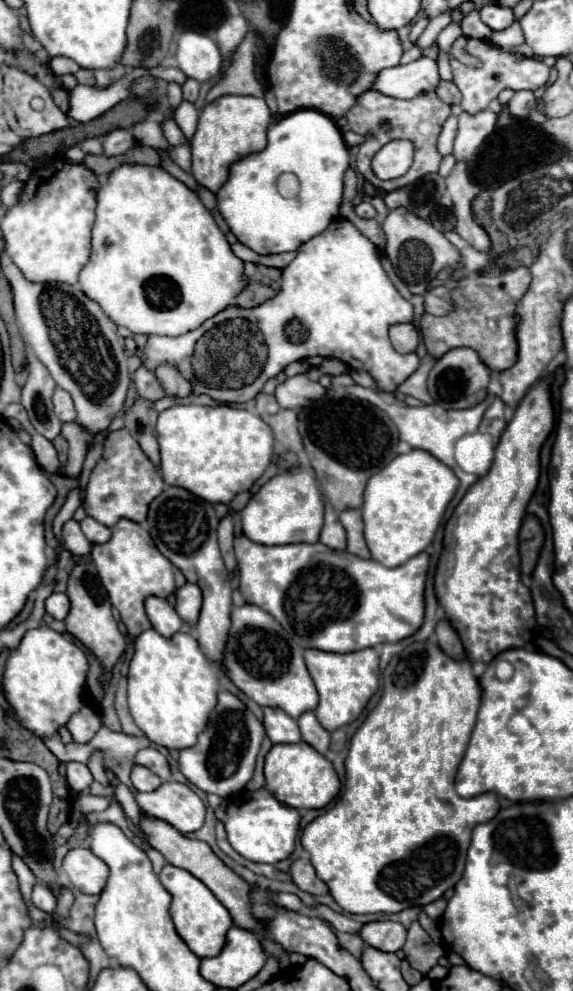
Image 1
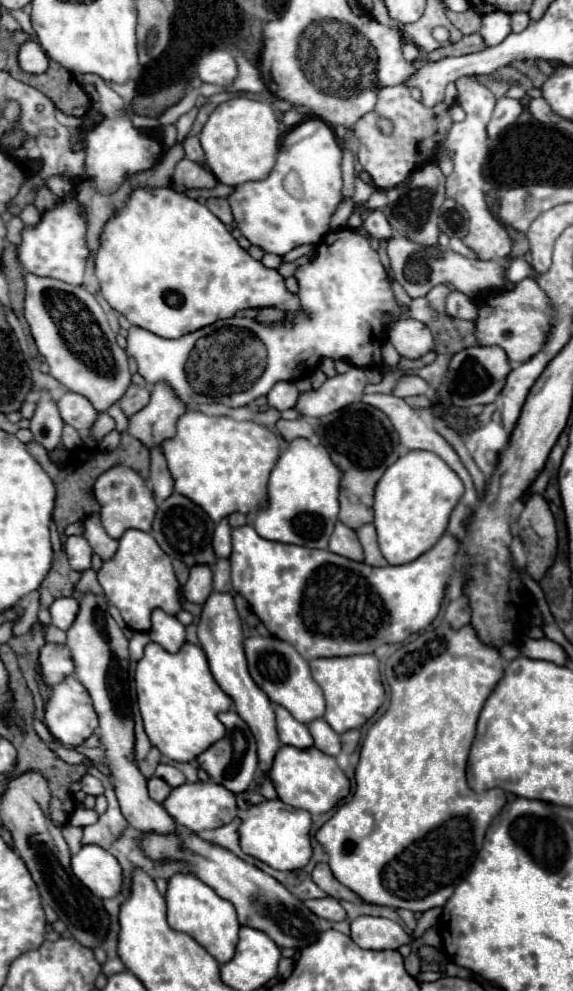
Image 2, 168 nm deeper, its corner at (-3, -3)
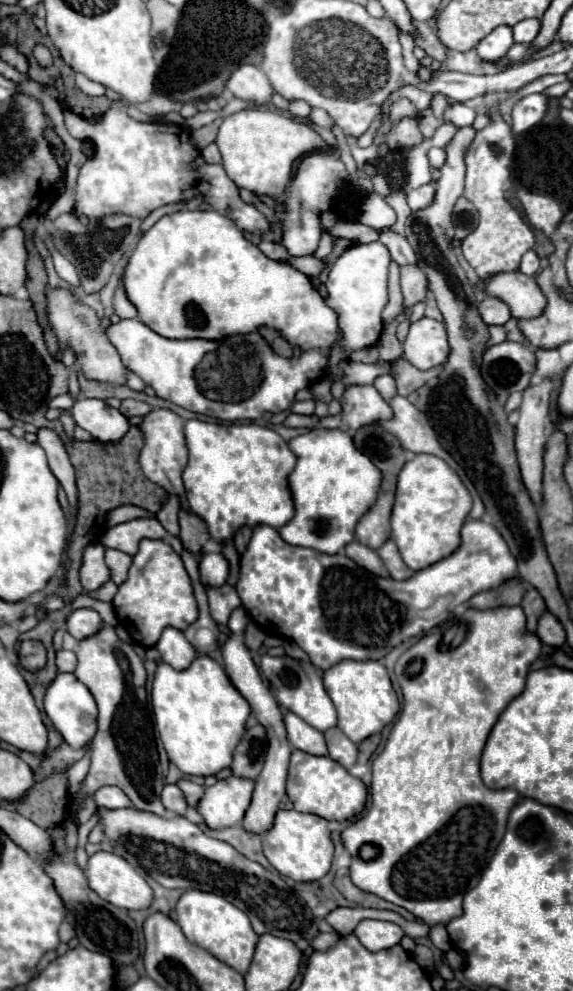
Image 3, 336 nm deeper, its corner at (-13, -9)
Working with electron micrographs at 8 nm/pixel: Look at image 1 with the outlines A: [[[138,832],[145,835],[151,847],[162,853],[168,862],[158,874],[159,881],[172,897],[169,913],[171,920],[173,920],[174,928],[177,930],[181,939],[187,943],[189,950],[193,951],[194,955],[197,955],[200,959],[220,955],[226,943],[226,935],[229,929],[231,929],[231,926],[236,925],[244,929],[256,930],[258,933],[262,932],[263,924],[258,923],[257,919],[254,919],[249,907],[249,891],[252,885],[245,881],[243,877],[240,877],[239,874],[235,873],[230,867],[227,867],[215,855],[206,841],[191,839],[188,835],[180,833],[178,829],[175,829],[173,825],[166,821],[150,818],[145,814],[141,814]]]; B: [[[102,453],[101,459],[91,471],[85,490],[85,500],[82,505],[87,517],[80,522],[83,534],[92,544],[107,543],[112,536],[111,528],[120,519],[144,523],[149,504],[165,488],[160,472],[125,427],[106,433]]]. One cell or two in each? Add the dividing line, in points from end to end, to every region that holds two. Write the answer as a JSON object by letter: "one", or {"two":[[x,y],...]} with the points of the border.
{"A":{"two":[[168,863],[184,868],[196,876],[226,908],[235,924]]},"B":{"two":[[87,516],[92,516],[110,528]]}}

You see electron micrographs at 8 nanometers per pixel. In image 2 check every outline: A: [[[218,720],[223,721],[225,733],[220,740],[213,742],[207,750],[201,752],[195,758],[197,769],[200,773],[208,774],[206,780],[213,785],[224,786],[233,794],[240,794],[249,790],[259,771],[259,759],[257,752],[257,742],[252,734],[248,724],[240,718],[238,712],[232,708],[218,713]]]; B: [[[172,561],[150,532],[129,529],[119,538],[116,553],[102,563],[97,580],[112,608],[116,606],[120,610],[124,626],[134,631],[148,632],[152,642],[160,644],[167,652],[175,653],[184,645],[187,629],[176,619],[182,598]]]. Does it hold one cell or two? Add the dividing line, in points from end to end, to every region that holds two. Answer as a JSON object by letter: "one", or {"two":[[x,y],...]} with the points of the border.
{"A":"one","B":{"two":[[175,615],[156,607],[150,613],[148,631]]}}

